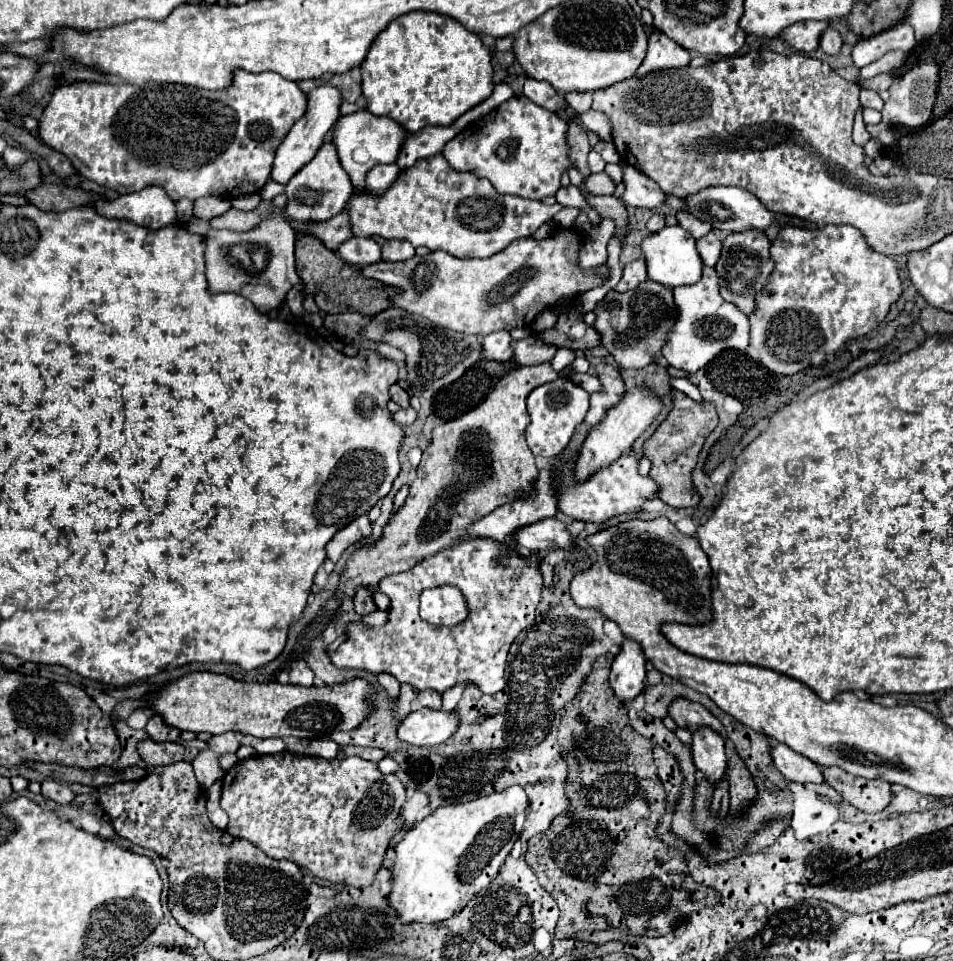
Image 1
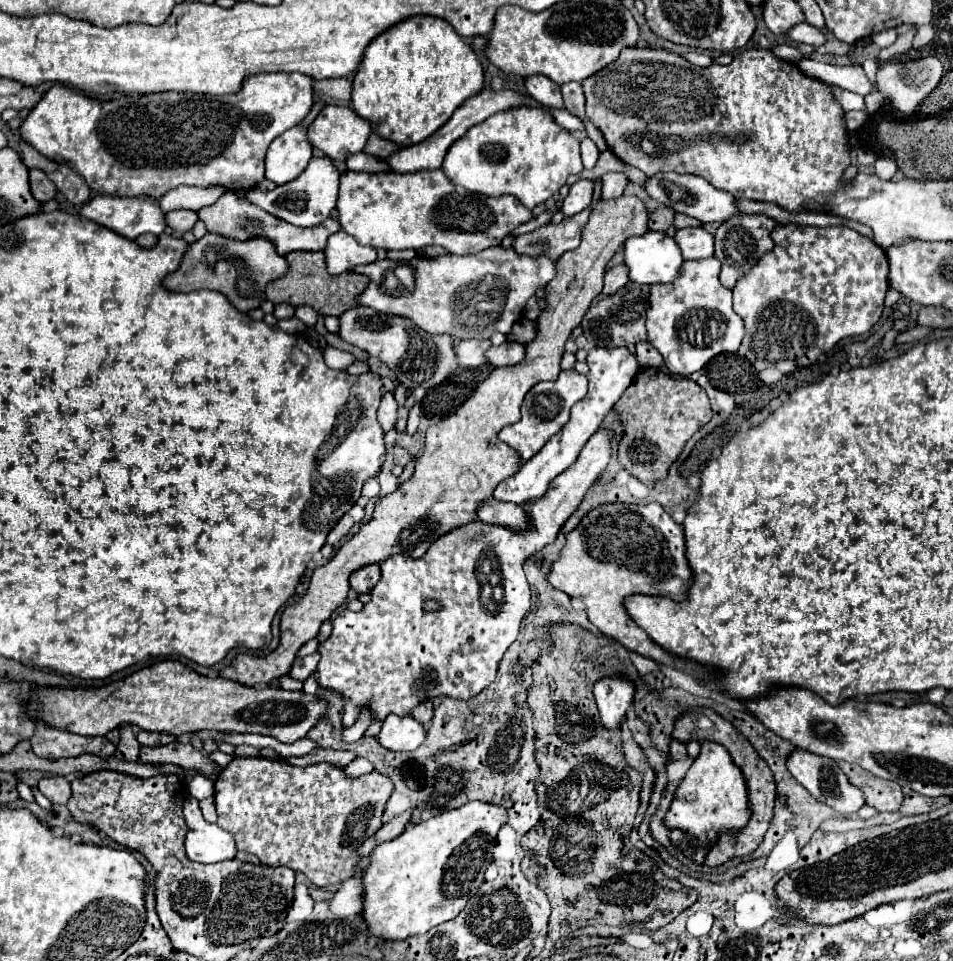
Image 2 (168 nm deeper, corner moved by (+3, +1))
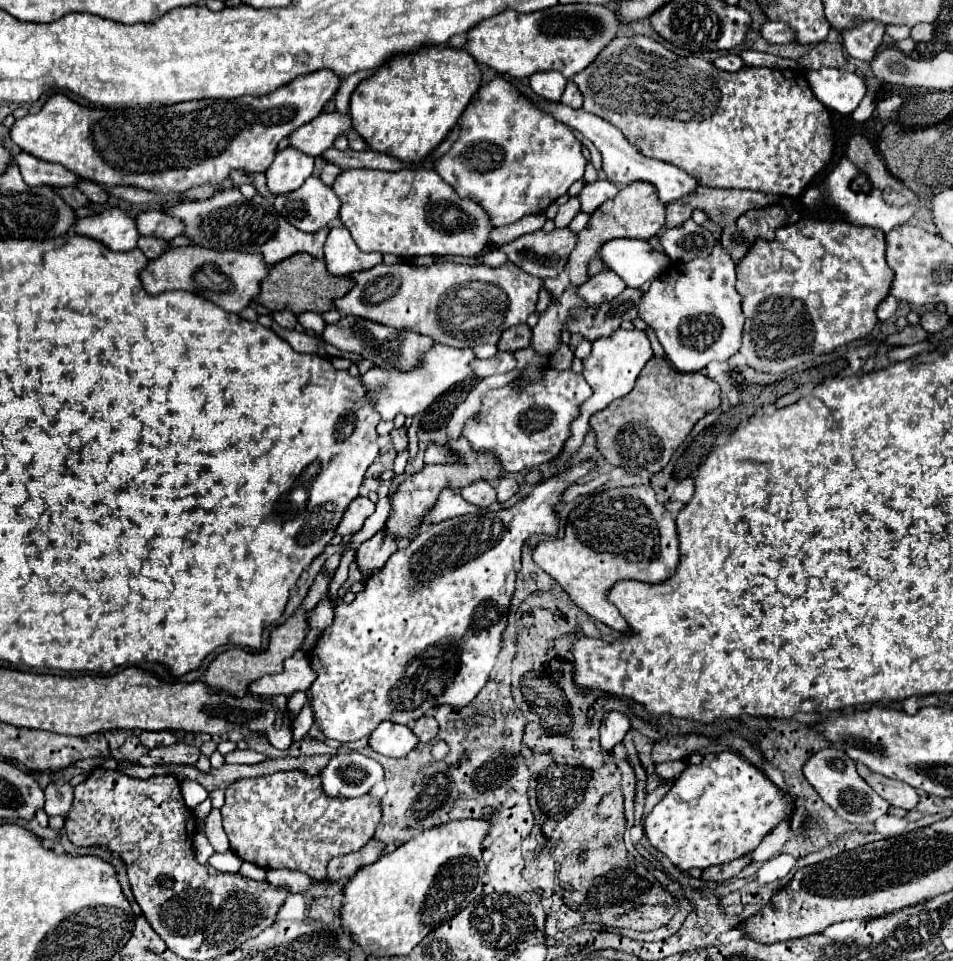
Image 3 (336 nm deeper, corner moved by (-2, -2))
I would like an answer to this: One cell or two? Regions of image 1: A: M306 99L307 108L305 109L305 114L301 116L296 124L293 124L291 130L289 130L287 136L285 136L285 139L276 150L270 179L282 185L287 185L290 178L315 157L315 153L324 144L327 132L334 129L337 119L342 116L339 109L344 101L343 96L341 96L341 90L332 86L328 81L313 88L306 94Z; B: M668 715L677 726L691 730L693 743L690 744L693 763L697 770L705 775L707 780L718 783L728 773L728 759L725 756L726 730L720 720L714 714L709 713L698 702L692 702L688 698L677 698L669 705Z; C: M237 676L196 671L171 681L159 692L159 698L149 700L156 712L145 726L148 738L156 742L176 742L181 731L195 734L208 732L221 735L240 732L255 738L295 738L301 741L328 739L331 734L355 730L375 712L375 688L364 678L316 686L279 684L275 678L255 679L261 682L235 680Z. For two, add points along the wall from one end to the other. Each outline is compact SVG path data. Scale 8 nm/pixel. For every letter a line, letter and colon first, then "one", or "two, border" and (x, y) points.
A: one
B: two, border (692, 732), (701, 726), (707, 726), (715, 729), (724, 737)
C: two, border (156, 713), (168, 723), (180, 731)

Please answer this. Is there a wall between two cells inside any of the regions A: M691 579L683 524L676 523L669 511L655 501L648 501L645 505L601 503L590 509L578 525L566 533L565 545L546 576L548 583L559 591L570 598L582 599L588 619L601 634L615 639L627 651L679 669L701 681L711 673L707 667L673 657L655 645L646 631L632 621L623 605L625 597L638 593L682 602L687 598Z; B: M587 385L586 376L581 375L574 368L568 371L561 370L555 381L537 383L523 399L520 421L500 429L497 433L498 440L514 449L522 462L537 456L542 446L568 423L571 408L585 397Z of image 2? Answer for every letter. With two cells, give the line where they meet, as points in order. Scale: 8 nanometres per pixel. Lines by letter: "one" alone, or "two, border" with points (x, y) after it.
A: one
B: one

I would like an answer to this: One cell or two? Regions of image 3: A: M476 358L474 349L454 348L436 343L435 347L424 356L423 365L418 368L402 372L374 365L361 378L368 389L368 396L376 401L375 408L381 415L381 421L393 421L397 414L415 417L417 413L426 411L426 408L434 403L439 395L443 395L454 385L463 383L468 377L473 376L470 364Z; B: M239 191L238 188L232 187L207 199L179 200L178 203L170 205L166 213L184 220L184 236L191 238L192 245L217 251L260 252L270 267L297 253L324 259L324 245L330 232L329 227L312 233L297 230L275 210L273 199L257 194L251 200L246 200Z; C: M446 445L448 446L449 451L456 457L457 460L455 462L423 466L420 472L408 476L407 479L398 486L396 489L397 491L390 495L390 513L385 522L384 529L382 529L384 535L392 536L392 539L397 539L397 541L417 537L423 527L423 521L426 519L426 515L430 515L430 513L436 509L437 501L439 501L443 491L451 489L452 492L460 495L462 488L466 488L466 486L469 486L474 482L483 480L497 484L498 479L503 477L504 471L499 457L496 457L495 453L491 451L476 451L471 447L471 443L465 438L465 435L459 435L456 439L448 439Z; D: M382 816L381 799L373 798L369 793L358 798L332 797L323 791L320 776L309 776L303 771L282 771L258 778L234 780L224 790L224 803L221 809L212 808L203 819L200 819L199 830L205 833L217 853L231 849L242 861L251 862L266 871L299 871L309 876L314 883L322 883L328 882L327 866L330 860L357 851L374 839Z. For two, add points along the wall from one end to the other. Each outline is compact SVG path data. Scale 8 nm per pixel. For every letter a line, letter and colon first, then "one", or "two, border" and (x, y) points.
A: one
B: one
C: one
D: two, border (220, 809), (222, 828), (230, 848)

